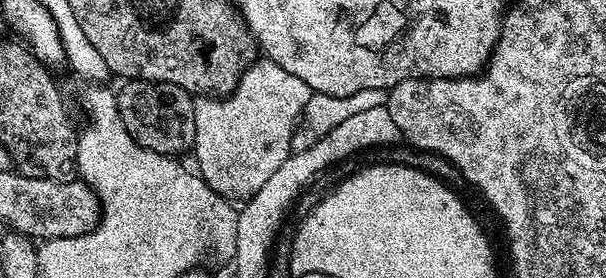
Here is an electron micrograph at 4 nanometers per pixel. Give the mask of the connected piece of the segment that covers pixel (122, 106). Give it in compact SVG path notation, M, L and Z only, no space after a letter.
M128 80L115 93L115 102L123 120L123 126L131 138L141 147L158 153L183 155L194 143L194 109L192 94L181 87L164 81Z

